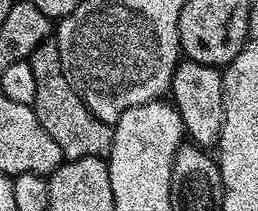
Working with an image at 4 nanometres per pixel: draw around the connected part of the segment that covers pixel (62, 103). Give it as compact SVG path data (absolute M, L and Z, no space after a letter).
M55 41L43 42L32 53L30 61L34 68L34 81L38 88L34 109L42 128L46 128L50 140L54 140L54 144L58 144L58 148L62 148L65 159L107 159L112 147L113 127L109 123L95 118L86 108L84 101L76 95L76 90L68 83L68 77L64 74Z

